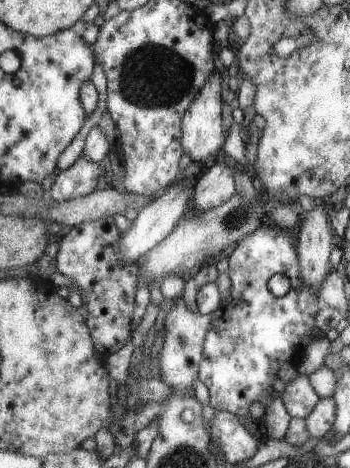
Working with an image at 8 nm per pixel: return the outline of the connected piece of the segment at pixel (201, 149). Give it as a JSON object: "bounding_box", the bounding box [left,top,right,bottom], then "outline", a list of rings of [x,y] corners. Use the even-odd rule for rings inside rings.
{"bounding_box":[182,72,225,165],"outline":[[[211,72],[199,88],[198,94],[191,100],[190,106],[184,111],[182,118],[182,140],[184,152],[188,153],[191,162],[206,165],[210,160],[220,155],[222,143],[225,136],[222,136],[222,118],[220,118],[220,78],[216,72]]]}

